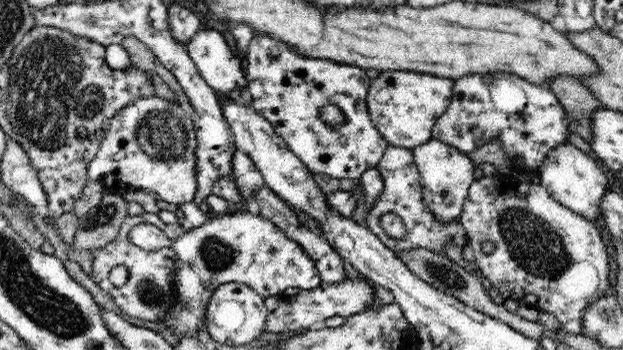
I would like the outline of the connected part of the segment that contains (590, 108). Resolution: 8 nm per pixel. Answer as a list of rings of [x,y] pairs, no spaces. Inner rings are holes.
[[[560,76],[552,80],[547,88],[554,92],[558,101],[565,106],[570,130],[585,142],[592,142],[593,113],[604,108],[601,100],[591,90],[573,76]]]

